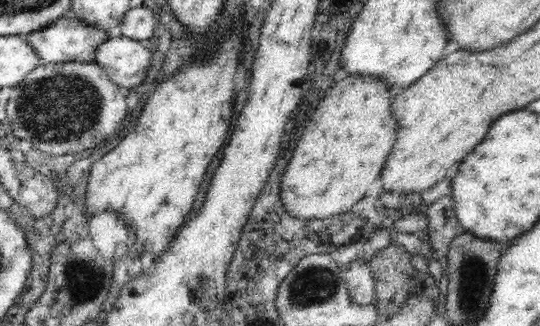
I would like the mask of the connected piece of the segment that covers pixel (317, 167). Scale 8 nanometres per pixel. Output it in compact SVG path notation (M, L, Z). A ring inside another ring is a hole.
M349 74L328 88L304 128L303 136L299 138L299 144L293 150L293 158L289 160L289 166L280 184L279 198L293 218L299 220L331 218L347 212L365 196L371 183L382 174L383 165L396 141L396 120L390 111L392 100L388 84L368 74L363 76Z

